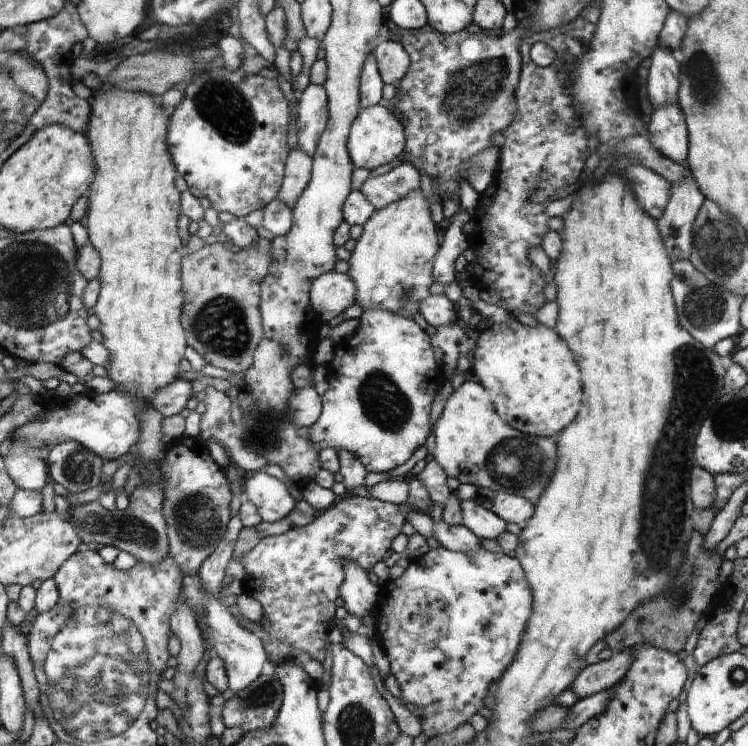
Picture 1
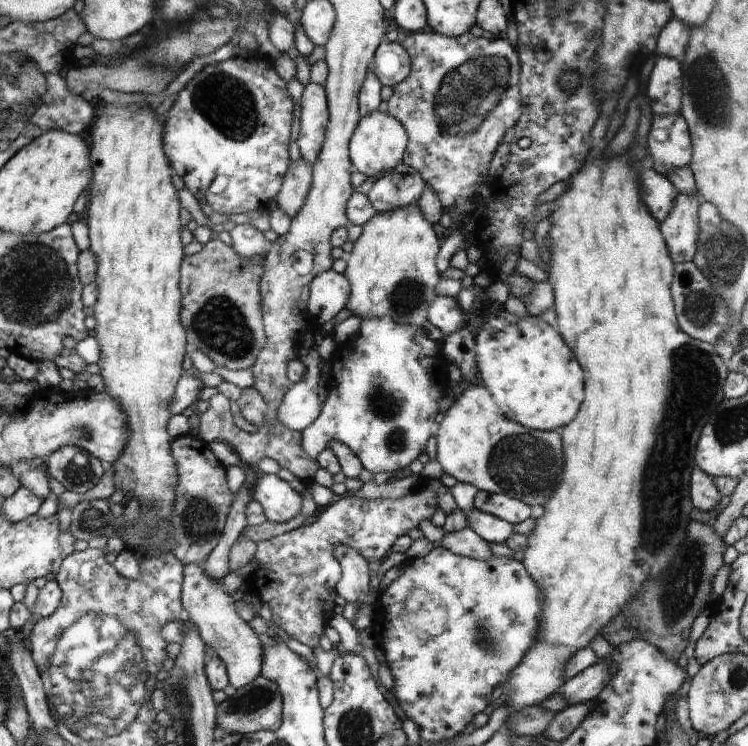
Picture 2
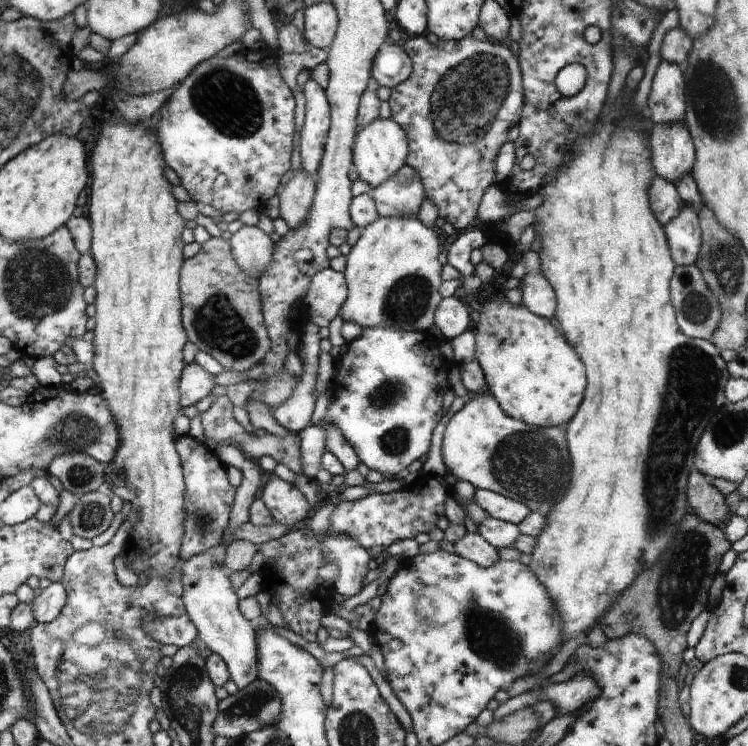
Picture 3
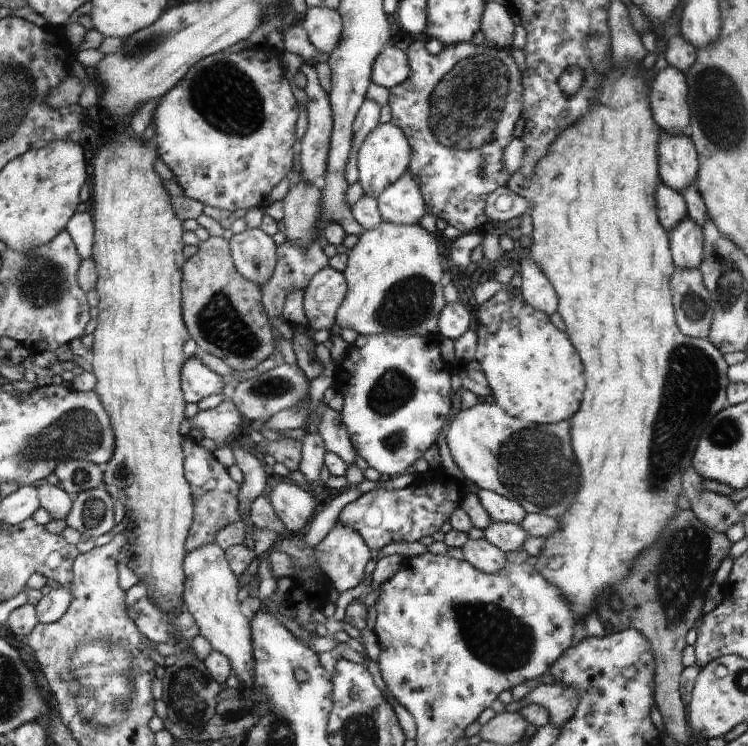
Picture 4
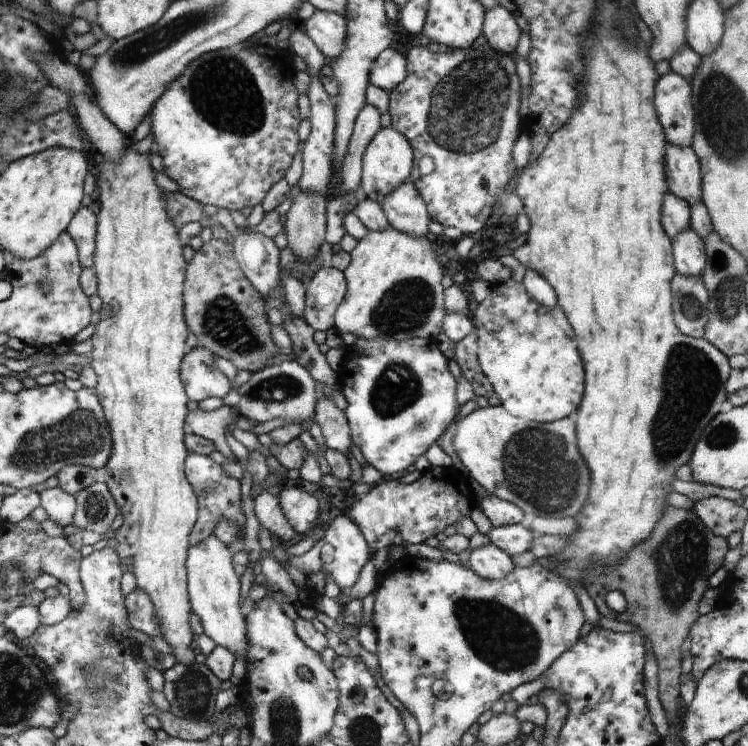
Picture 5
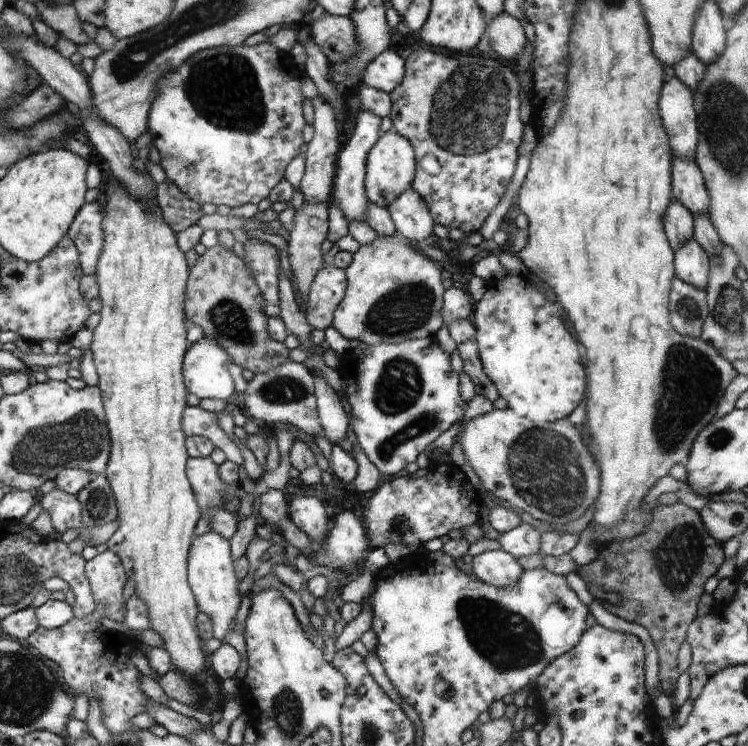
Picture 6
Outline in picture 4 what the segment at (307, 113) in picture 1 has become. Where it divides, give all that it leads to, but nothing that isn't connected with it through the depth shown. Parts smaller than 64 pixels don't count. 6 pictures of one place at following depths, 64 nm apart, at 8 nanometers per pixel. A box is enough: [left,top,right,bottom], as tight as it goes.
[299,64,332,184]

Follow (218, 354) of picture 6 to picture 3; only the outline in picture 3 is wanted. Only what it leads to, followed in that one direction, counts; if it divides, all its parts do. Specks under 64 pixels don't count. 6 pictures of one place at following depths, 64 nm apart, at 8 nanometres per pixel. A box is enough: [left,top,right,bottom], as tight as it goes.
[181,361,216,408]

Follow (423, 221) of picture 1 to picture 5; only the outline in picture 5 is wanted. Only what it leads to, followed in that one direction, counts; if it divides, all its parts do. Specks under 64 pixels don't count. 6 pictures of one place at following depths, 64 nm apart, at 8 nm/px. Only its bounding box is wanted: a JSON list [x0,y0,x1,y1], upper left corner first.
[335,227,447,341]

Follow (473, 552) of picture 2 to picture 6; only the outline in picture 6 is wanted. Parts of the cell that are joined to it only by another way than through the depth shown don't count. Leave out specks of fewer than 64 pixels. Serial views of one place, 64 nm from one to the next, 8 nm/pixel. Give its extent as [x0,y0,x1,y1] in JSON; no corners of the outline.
[473,551,524,588]

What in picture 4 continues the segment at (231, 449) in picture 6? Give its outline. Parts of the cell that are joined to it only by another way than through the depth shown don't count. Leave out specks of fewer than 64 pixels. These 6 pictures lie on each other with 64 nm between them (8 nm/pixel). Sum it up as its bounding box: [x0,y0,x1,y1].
[190,399,240,449]

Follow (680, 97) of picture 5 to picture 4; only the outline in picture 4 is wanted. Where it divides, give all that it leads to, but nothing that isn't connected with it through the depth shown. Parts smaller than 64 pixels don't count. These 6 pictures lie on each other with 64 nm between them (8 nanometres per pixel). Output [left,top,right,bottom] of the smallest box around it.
[650,63,692,134]

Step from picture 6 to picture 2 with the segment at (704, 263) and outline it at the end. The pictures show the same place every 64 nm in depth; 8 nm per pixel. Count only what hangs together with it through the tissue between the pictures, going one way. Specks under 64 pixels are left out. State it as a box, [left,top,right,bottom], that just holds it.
[662,193,702,264]

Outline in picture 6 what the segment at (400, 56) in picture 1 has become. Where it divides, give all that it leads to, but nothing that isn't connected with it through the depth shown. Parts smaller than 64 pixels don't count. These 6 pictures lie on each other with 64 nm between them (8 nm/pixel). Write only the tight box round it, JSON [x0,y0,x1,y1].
[364,50,405,94]

